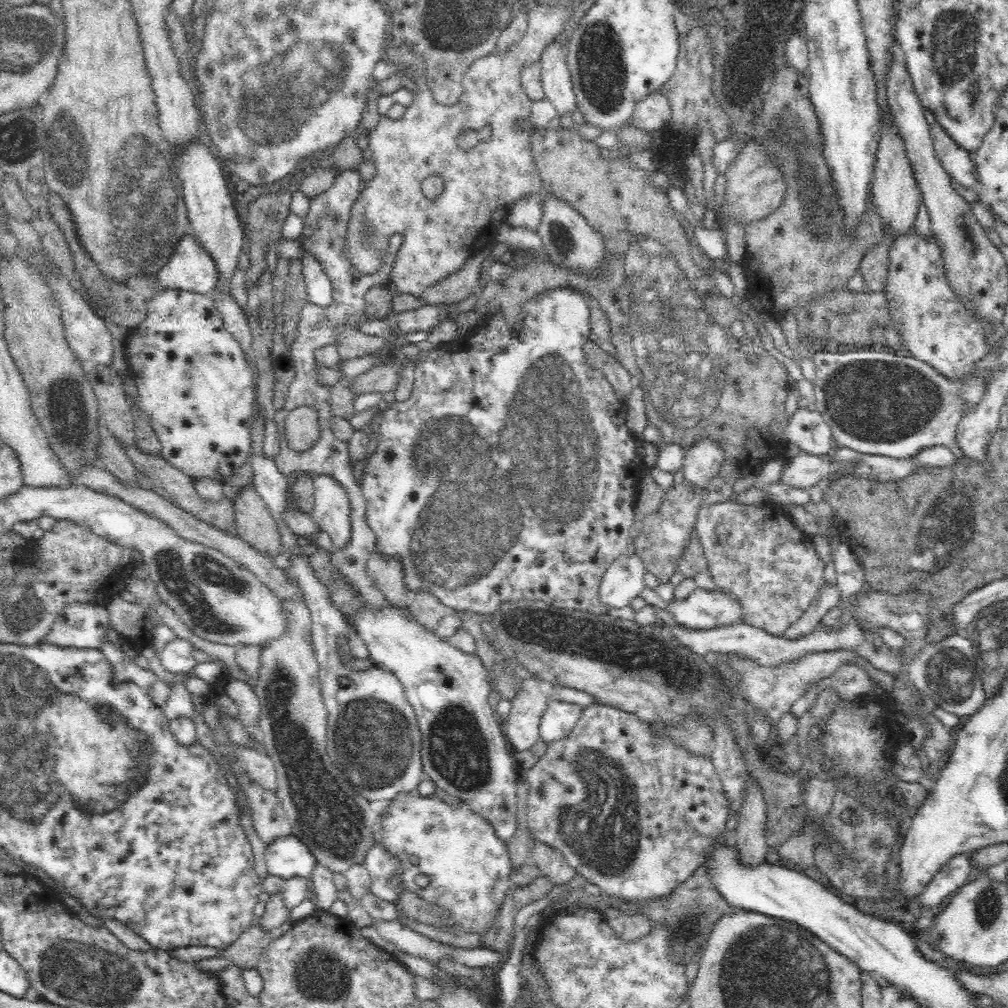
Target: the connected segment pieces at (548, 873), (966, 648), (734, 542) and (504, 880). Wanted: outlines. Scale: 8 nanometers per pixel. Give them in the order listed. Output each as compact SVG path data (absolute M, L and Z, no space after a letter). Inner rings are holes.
M538 841L532 844L530 857L541 875L550 878L555 885L567 883L575 876L560 853Z
M952 634L935 644L927 645L920 658L910 664L910 675L931 704L937 704L944 711L966 719L985 706L981 681L974 678L974 669L980 664L978 653L977 645L970 642L968 637Z
M765 504L762 507L756 507L754 505L721 505L721 506L704 506L700 510L697 516L697 522L694 524L694 533L695 537L698 538L700 542L700 549L702 549L702 555L708 561L708 567L712 576L714 577L715 583L717 586L724 587L730 591L734 591L742 599L742 606L749 611L750 614L750 624L766 629L772 634L782 635L785 628L792 624L795 620L800 618L801 614L804 614L804 611L812 605L812 602L816 598L820 598L826 590L826 565L822 561L822 558L816 553L814 549L813 542L809 537L801 532L800 529L796 527L791 527L789 516L784 512L783 506L780 504Z
M418 797L410 800L394 800L381 814L382 823L378 837L386 848L404 861L404 883L408 890L414 892L425 902L438 904L451 910L450 926L445 930L453 930L454 924L460 924L468 933L480 933L486 930L490 919L496 914L506 890L514 887L509 882L512 871L512 859L506 839L497 834L497 830L489 820L472 810L466 803L458 802L450 805L434 797ZM420 878L426 878L426 888L418 884Z

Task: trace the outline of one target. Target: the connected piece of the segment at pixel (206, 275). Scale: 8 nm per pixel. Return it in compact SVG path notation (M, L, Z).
M192 231L186 232L178 240L157 274L162 288L198 294L214 290L217 279L213 259L202 250Z

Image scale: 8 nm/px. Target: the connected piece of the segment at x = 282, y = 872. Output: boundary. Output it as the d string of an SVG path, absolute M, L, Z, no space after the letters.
M294 835L277 836L265 843L263 857L269 876L282 879L309 878L315 859Z

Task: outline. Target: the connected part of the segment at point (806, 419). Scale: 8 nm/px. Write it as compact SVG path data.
M798 410L795 418L782 430L780 442L808 454L827 455L833 448L834 434L820 412Z

